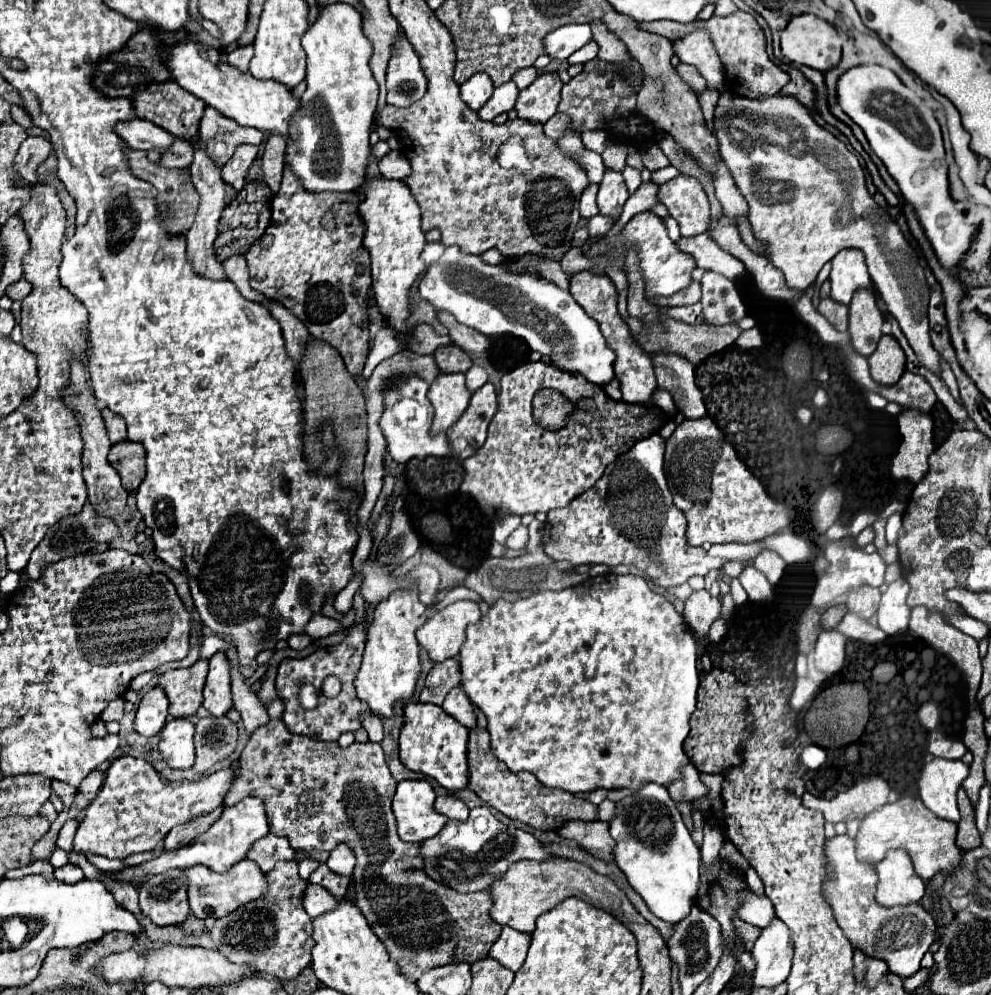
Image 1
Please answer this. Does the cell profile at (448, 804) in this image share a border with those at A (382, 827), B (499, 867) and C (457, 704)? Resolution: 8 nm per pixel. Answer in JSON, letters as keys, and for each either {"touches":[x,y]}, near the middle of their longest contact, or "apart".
{"A":"apart","B":{"touches":[461,820]},"C":"apart"}

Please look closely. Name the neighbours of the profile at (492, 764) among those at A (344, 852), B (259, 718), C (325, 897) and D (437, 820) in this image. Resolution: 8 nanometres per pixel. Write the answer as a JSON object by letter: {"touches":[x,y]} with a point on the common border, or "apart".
{"A":"apart","B":"apart","C":"apart","D":"apart"}

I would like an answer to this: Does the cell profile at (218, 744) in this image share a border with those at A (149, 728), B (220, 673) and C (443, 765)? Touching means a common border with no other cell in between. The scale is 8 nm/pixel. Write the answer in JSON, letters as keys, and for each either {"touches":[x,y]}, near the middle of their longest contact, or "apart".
{"A":"apart","B":{"touches":[218,716]},"C":"apart"}

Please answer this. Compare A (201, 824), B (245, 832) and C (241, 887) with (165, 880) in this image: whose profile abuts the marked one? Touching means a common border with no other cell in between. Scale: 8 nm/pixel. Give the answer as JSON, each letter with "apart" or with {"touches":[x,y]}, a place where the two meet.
{"A":"apart","B":{"touches":[159,874]},"C":{"touches":[186,890]}}

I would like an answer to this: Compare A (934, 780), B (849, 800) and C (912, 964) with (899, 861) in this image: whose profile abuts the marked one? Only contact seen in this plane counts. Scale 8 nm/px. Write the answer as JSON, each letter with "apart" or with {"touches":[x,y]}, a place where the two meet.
{"A":"apart","B":"apart","C":{"touches":[881,904]}}

